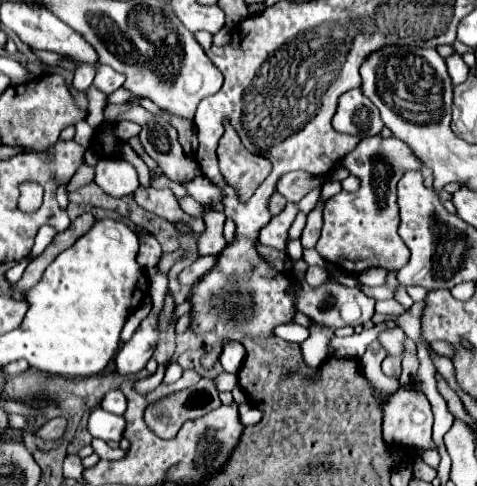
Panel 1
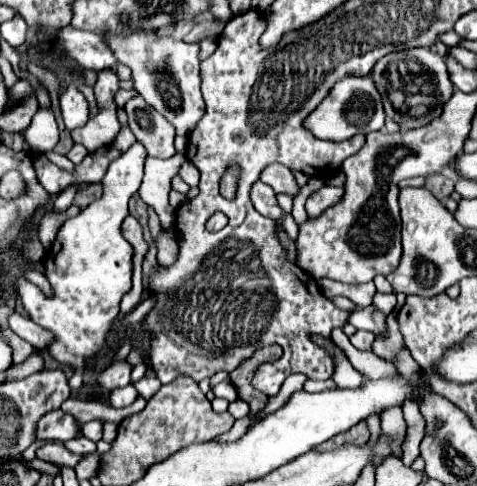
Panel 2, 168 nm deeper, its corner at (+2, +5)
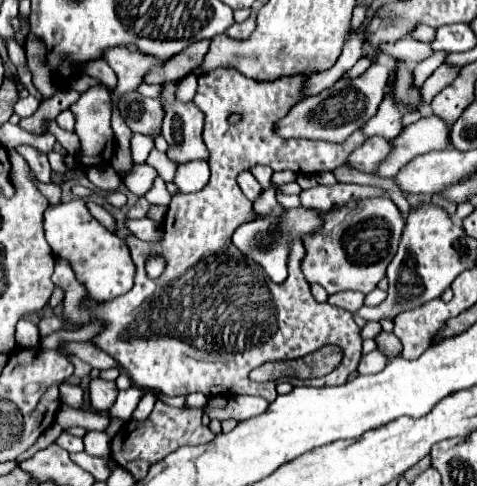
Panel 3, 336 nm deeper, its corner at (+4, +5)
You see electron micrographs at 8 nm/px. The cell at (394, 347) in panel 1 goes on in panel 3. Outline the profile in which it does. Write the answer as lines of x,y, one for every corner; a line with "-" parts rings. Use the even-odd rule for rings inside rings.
370,351
368,355
364,355
362,357
362,363
358,365
358,371
360,371
360,375
370,375
370,373
378,373
378,371
382,371
384,369
384,365
386,365
386,357
380,353
380,351

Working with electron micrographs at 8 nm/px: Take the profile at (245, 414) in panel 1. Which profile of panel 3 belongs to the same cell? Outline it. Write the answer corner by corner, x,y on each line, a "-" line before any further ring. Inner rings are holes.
234,395
230,397
230,403
222,409
207,408
204,412
209,418
220,419
248,419
254,415
260,415
268,407
268,401
264,397
254,397
254,395

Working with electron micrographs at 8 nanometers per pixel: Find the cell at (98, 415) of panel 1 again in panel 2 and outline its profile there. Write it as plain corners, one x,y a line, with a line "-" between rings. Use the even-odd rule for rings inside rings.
90,421
90,423
84,423
82,425
82,435
88,437
90,441
100,441
102,439
102,423
104,421

